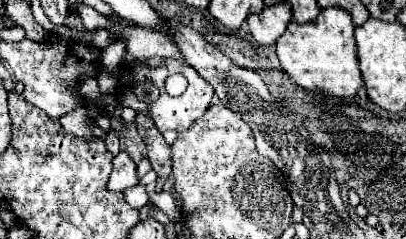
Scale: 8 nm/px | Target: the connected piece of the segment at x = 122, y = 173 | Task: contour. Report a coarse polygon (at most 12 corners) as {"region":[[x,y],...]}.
{"region":[[126,151],[112,159],[108,187],[124,191],[138,185],[136,163]]}

